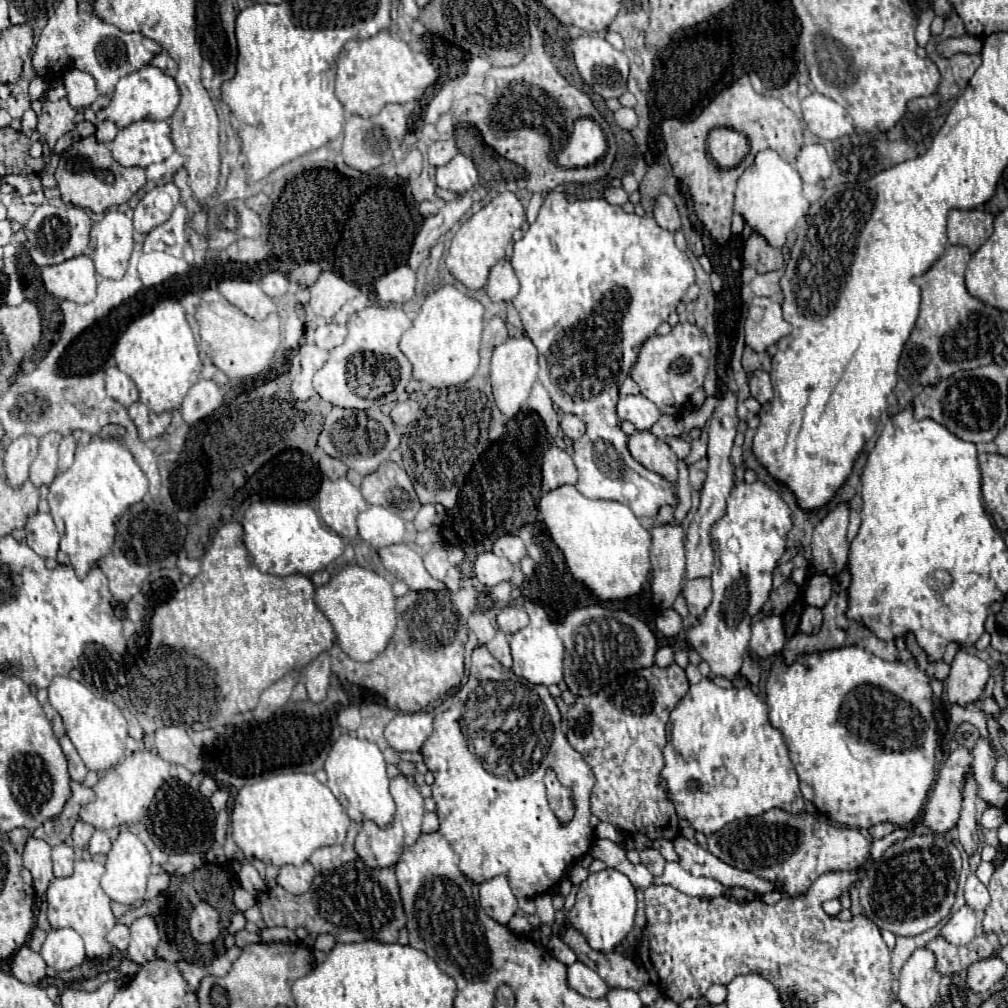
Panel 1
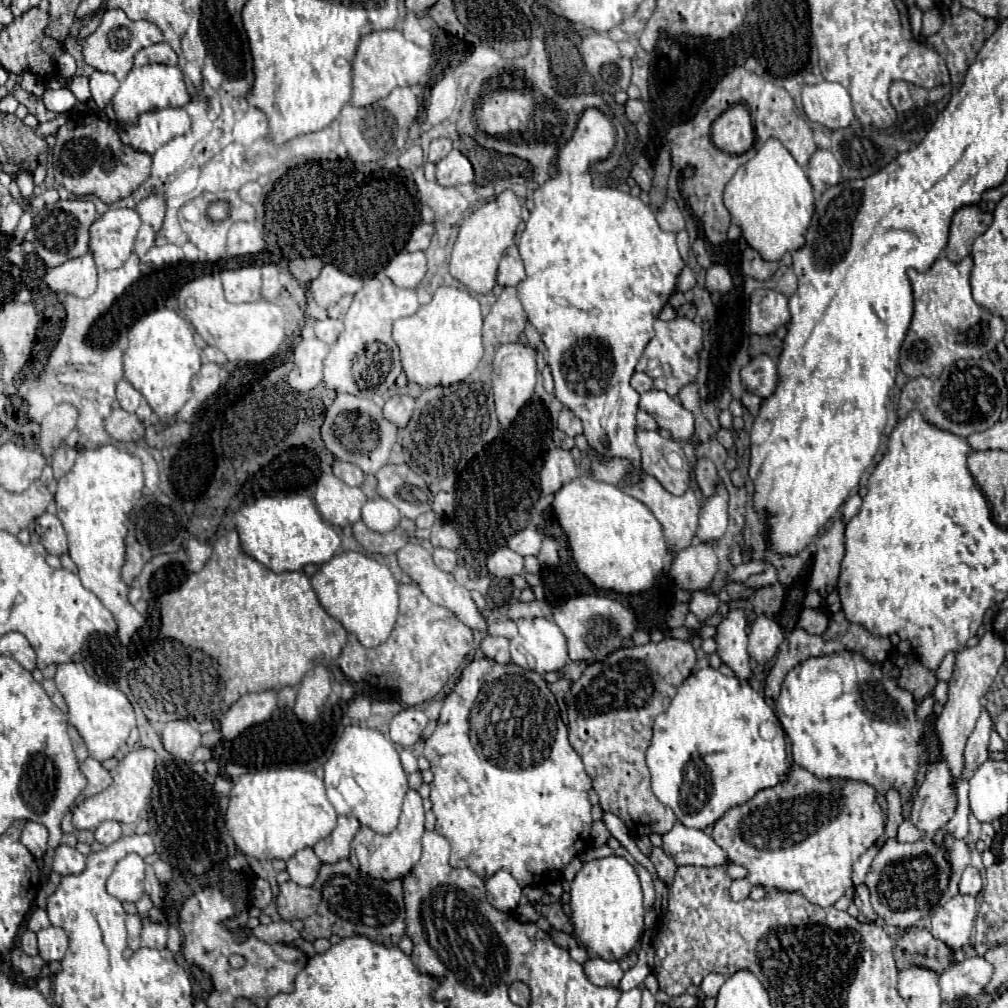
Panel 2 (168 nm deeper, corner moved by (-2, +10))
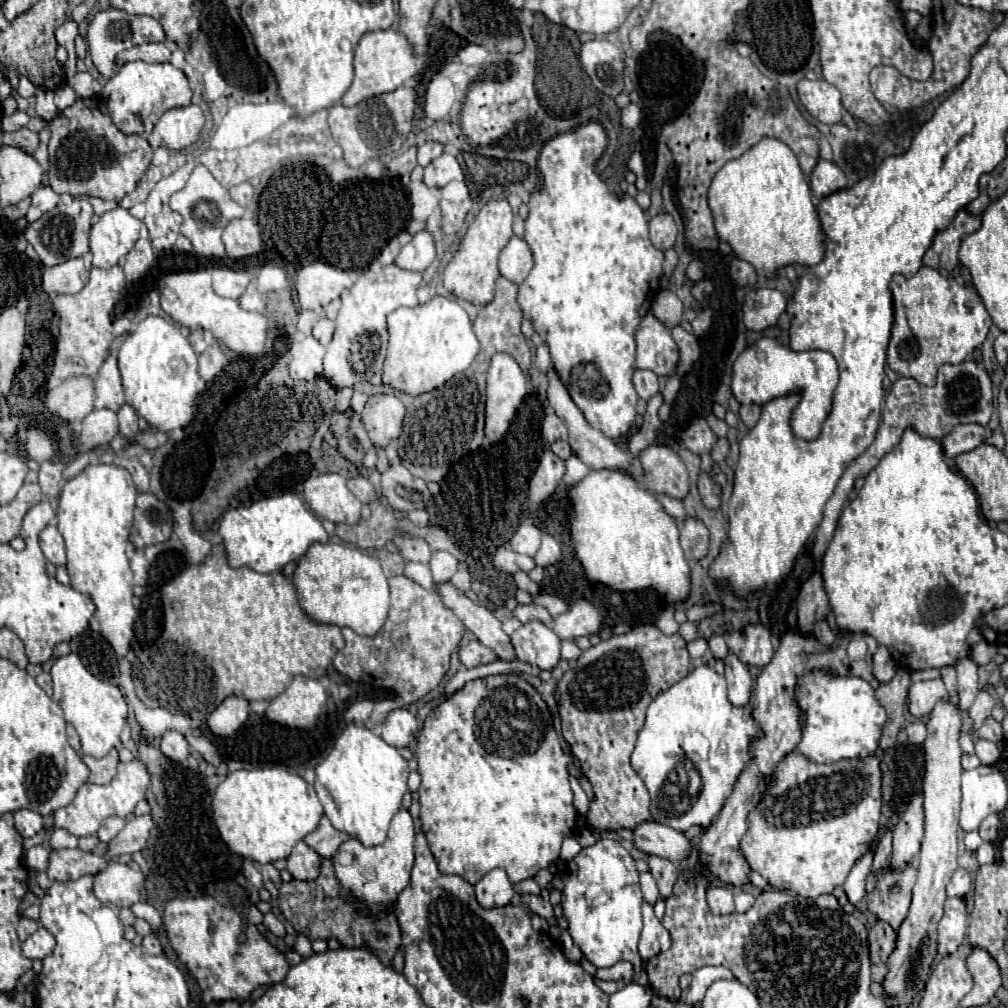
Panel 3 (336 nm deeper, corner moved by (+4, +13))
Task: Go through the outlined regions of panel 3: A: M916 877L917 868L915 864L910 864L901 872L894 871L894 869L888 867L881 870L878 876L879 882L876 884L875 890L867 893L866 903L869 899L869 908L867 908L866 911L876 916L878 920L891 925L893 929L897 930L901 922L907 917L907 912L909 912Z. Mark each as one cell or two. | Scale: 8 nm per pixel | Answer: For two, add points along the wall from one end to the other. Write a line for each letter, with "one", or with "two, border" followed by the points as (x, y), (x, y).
A: one

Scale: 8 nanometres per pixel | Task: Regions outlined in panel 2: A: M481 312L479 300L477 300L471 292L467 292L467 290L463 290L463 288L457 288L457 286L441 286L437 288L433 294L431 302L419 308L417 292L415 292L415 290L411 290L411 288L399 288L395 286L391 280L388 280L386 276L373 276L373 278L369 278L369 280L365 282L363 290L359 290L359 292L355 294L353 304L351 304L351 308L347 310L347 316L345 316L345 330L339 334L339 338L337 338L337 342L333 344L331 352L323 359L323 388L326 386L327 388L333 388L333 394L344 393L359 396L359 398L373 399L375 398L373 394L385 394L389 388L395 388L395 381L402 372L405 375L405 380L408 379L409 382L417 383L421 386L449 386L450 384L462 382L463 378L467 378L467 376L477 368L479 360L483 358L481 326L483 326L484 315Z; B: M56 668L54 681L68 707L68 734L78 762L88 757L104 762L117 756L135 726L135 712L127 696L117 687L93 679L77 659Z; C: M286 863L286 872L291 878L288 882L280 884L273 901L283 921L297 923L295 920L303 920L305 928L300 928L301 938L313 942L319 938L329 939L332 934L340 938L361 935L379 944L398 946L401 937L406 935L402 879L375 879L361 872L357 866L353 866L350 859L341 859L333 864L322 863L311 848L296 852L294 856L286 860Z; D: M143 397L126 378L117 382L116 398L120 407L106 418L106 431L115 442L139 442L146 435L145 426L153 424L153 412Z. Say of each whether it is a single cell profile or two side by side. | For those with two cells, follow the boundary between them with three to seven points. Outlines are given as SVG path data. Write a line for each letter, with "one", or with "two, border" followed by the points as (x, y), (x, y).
A: two, border (419, 308), (415, 313), (398, 318), (391, 327), (391, 336), (399, 350), (404, 372)
B: two, border (68, 725), (71, 724), (83, 740), (88, 756)
C: two, border (322, 863), (315, 880), (309, 886), (298, 885), (289, 879)
D: two, border (119, 407), (133, 412), (146, 424)

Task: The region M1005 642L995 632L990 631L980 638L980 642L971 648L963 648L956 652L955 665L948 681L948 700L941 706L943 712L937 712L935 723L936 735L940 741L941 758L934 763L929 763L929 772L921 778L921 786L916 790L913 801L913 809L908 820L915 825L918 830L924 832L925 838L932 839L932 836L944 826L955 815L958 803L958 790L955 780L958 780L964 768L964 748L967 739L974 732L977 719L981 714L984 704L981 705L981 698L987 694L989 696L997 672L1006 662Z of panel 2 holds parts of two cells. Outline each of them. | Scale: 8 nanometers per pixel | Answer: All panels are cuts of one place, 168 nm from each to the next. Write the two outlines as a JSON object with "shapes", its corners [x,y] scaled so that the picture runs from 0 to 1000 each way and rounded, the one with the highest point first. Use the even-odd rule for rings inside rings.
{"shapes":[[[[982,626],[972,633],[972,637],[963,643],[955,643],[948,647],[947,660],[940,676],[940,694],[937,700],[934,700],[936,706],[930,706],[928,717],[929,729],[933,735],[934,752],[938,753],[942,760],[942,766],[947,774],[950,774],[952,767],[956,762],[956,742],[959,733],[966,726],[969,719],[969,713],[973,708],[976,698],[973,699],[973,692],[979,688],[981,690],[989,667],[992,668],[992,662],[998,657],[997,637],[987,627]]],[[[932,752],[927,757],[920,758],[922,766],[917,772],[914,772],[914,780],[909,784],[909,790],[906,795],[906,803],[901,813],[908,818],[911,823],[917,825],[918,831],[925,832],[925,829],[937,819],[947,809],[947,803],[950,797],[950,784],[947,773],[942,766],[942,760],[938,753]]]]}

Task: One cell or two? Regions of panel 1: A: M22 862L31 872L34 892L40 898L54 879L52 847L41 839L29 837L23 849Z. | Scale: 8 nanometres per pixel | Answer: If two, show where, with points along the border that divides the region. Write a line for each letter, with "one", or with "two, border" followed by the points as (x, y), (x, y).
A: one

